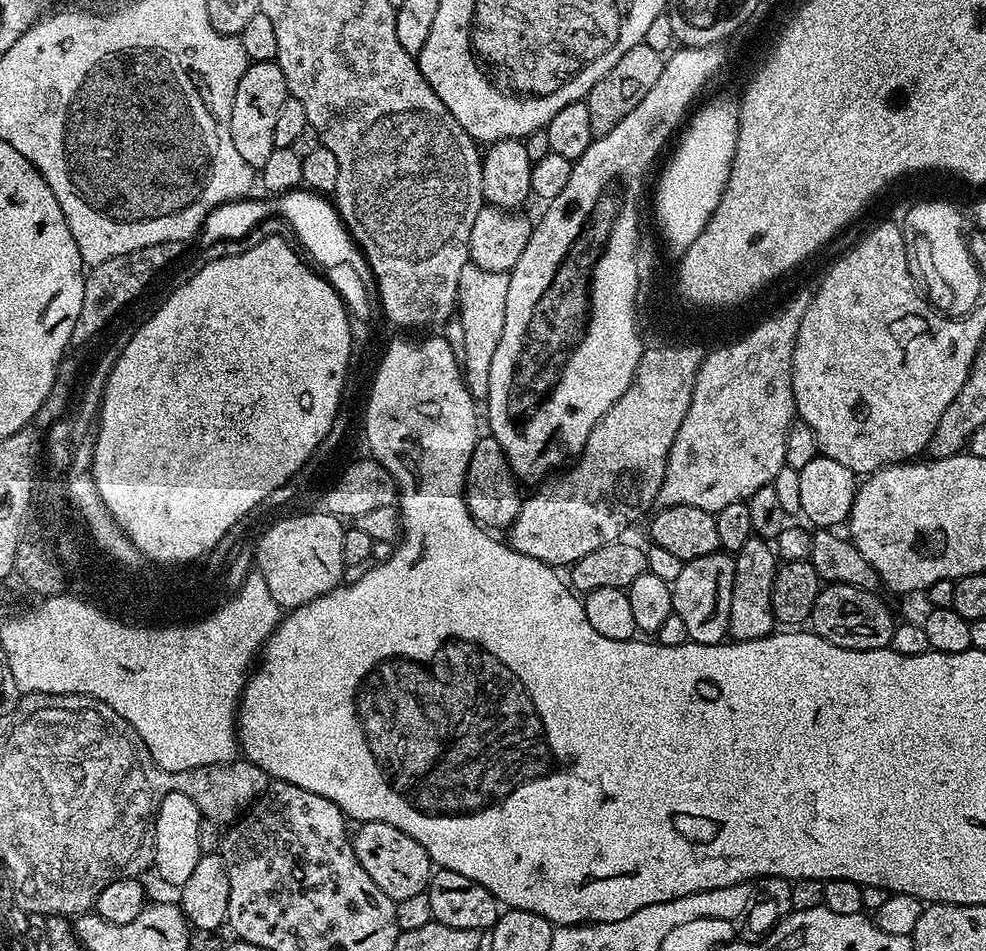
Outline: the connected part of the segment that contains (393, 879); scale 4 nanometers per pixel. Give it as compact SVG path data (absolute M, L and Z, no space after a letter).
M386 822L361 823L351 837L352 849L366 874L370 874L372 881L392 900L411 898L413 894L425 891L428 879L432 877L434 865L426 849L410 834L402 834L394 826Z

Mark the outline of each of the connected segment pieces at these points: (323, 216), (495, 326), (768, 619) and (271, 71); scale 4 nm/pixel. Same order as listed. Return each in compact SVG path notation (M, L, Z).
M304 188L292 189L291 192L283 193L275 199L256 200L257 198L245 198L232 200L230 203L220 204L204 220L204 225L198 234L198 241L201 247L213 245L219 240L236 240L244 237L252 228L256 228L262 221L271 219L276 213L284 220L287 227L294 230L297 238L304 246L303 251L313 257L313 261L320 267L323 262L330 260L330 252L344 252L352 250L355 241L351 233L340 219L338 211L333 203L328 203L323 195L313 193Z
M471 262L462 270L462 278L458 278L458 320L460 316L460 340L464 343L462 371L464 384L477 402L488 395L494 350L498 350L498 342L502 342L502 326L506 326L506 290L510 290L509 273L482 270L482 266Z
M753 538L734 554L734 598L730 598L730 622L728 636L733 641L757 640L770 636L774 631L772 615L772 591L778 567L775 547L769 541Z
M258 60L249 63L238 90L234 90L234 110L230 114L230 138L234 138L234 147L238 155L253 170L266 166L270 154L275 150L274 125L278 119L278 109L289 98L286 78L280 65L270 60Z

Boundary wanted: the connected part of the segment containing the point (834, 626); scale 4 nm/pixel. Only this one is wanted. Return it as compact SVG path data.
M828 584L821 587L810 617L811 631L826 638L826 642L830 642L834 646L842 646L846 650L878 650L889 647L897 621L892 620L891 610L876 595L875 591L867 588L855 588L853 584Z

